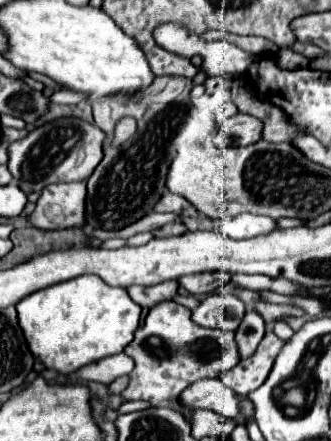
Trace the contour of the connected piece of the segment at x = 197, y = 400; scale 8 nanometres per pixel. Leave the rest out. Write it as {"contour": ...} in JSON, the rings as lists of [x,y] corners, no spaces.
{"contour":[[[217,378],[201,380],[185,388],[181,392],[181,402],[189,410],[211,410],[211,412],[217,412],[225,418],[233,418],[239,424],[243,424],[243,418],[239,416],[237,394],[233,394],[233,390],[229,390]]]}

